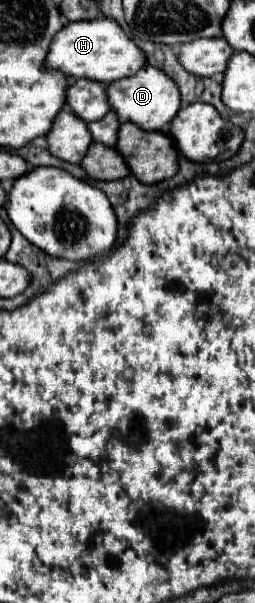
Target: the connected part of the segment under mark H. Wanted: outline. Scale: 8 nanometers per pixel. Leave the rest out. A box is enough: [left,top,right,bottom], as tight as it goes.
[46,18,146,84]

